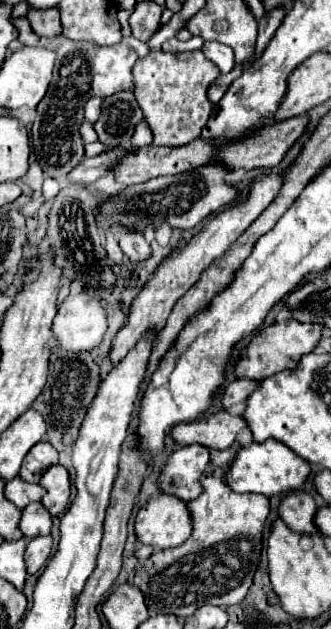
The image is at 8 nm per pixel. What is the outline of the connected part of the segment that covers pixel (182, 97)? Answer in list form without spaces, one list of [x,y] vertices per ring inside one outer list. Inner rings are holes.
[[[199,49],[183,53],[151,51],[135,63],[135,97],[153,131],[153,145],[179,147],[199,139],[203,125],[213,113],[213,103],[207,99],[207,89],[217,77],[219,69],[215,69],[215,63],[203,57]]]

